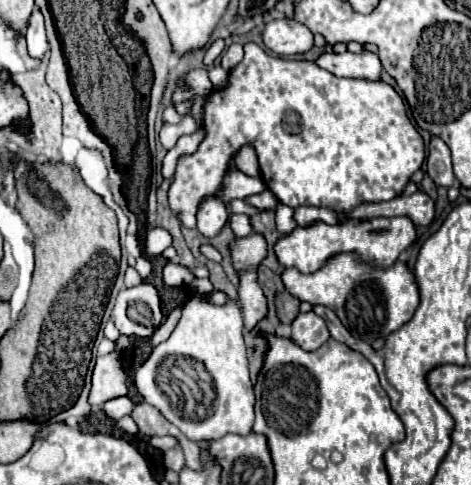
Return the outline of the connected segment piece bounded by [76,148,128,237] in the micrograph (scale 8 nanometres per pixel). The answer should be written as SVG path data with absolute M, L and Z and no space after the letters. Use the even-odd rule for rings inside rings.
M82 148L80 154L78 154L78 158L76 158L76 168L78 168L84 184L94 194L98 194L110 210L114 210L118 221L118 229L120 229L120 237L126 236L125 226L128 226L128 218L124 216L124 212L120 210L120 206L112 200L112 194L110 194L108 182L106 182L108 172L106 172L104 160L102 160L102 154L98 150L86 150L86 148Z

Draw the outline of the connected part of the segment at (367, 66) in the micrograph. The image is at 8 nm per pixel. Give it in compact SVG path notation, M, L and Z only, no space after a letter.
M344 52L344 54L322 54L316 64L334 76L340 78L362 78L362 80L380 80L382 64L374 52Z

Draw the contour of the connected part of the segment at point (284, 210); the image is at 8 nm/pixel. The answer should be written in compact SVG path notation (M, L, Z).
M278 204L278 208L276 208L276 228L278 228L280 236L288 236L296 228L296 220L294 220L292 212L294 210L290 206Z

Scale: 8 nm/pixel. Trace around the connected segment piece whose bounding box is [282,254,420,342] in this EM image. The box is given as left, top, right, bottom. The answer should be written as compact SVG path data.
M338 254L314 274L302 274L296 268L286 268L282 280L294 298L334 310L354 338L374 342L374 338L386 338L412 318L420 304L418 286L402 262L396 262L390 268L374 268L360 264L356 258L358 256L354 254Z

